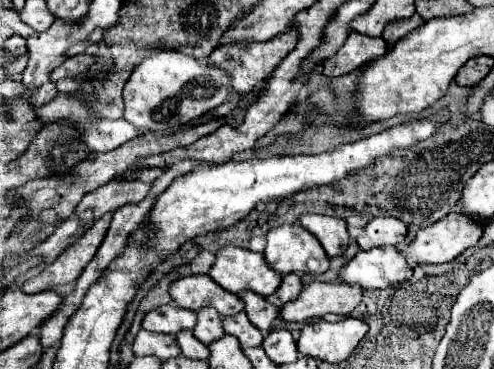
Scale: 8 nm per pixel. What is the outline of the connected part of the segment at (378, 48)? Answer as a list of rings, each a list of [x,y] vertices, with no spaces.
[[[351,32],[341,50],[337,50],[333,58],[325,58],[325,62],[321,62],[323,74],[329,78],[349,74],[361,68],[363,64],[381,58],[385,52],[387,44],[383,38],[369,38],[359,32]]]

